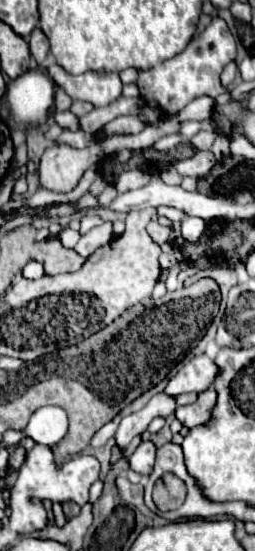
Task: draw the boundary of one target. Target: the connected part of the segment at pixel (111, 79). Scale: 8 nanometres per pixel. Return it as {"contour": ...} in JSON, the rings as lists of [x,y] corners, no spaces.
{"contour":[[[57,63],[49,65],[47,71],[49,77],[63,87],[71,99],[89,101],[95,107],[105,107],[121,95],[121,79],[117,73],[87,71],[83,75],[71,75]]]}

